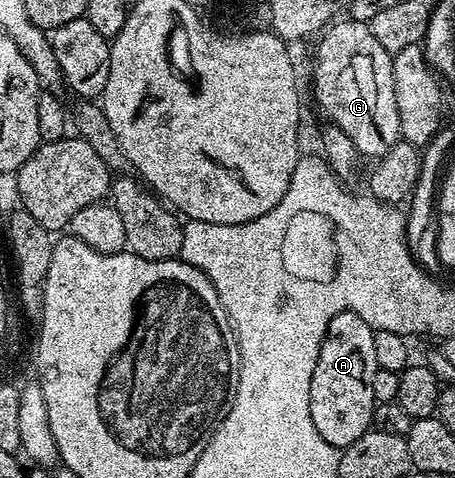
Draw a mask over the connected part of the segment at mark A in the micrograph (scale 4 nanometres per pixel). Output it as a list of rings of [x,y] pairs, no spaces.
[[[344,311],[331,321],[319,349],[319,361],[311,377],[311,421],[315,421],[319,437],[323,437],[323,441],[338,449],[344,449],[359,441],[359,437],[363,437],[363,433],[367,433],[373,426],[375,404],[371,381],[378,368],[373,332],[373,327],[363,321],[363,317],[359,317],[354,311]]]

